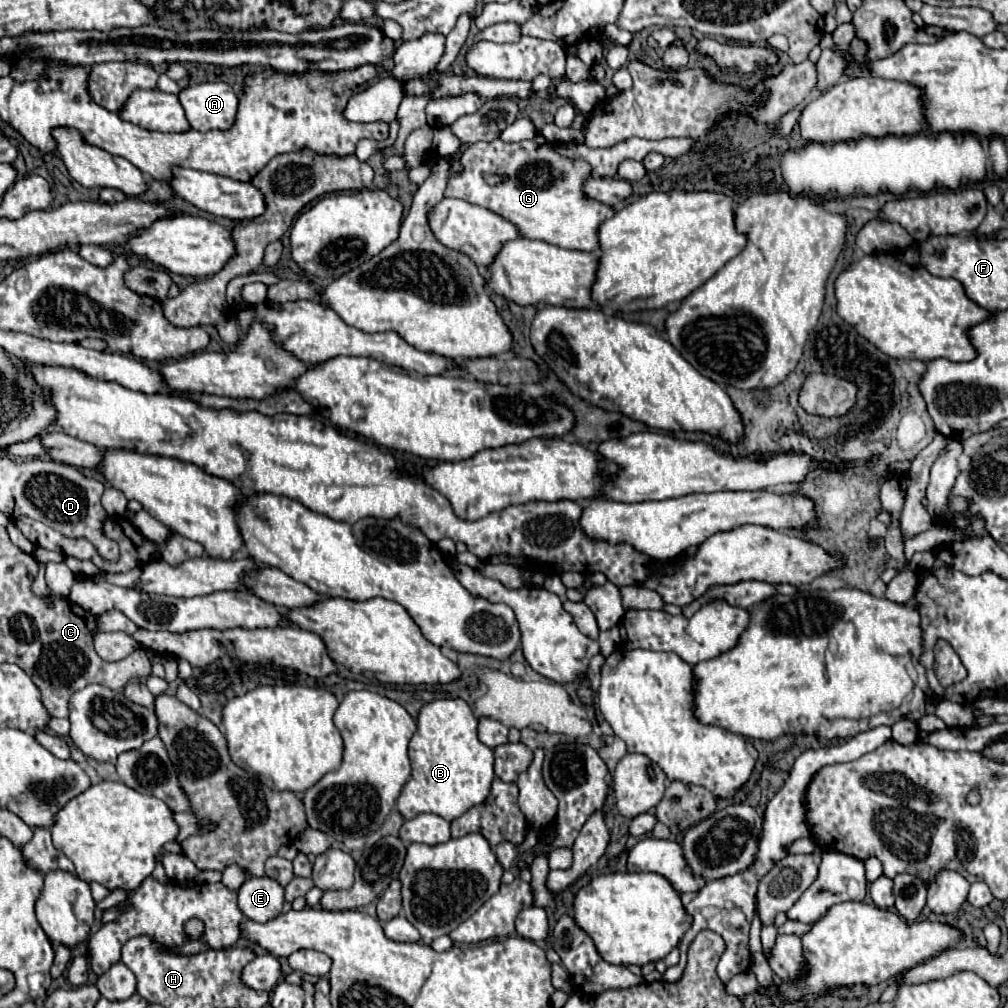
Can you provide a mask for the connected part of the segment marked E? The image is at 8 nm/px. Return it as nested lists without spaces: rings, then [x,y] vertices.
[[[249,877],[239,887],[239,909],[251,921],[265,923],[281,913],[283,887],[271,877]]]

